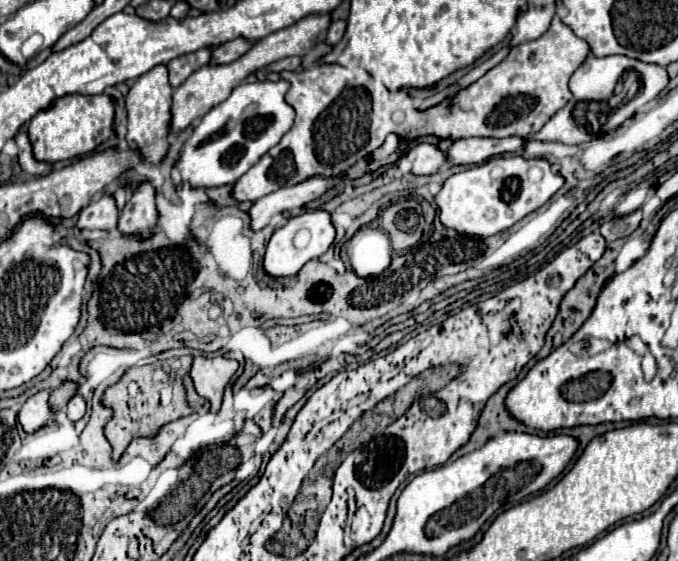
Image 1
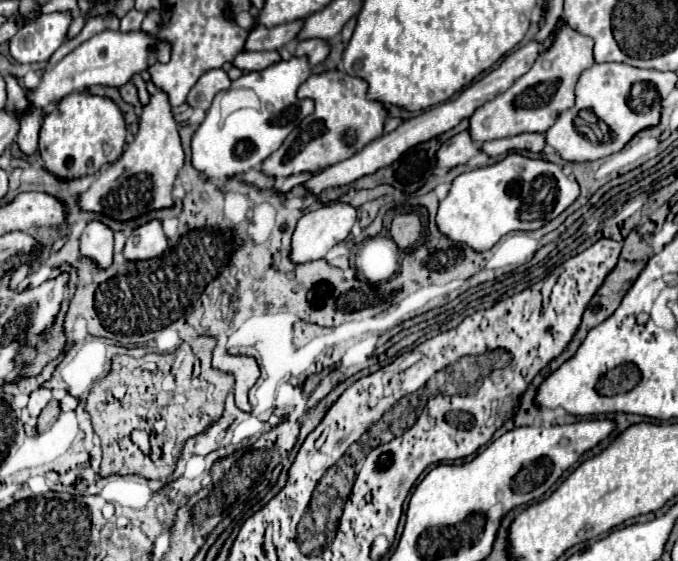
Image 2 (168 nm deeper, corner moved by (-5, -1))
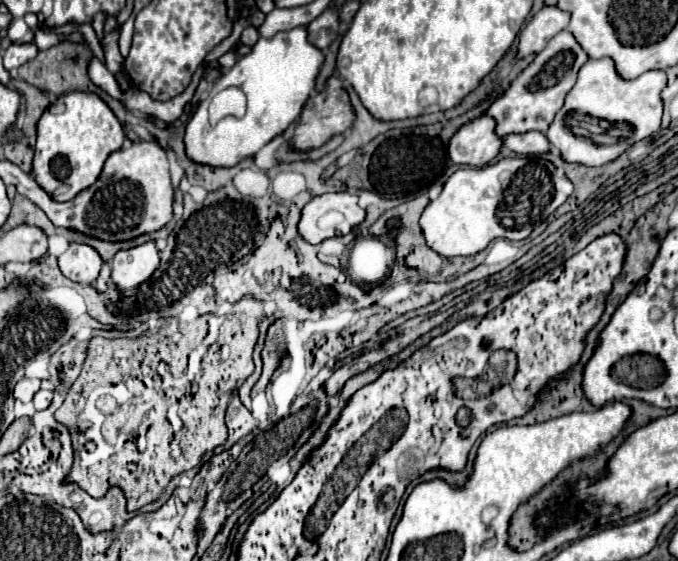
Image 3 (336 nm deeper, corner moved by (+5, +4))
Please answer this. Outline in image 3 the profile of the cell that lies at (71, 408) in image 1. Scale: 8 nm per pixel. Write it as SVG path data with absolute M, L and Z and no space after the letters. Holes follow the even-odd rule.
M40 389L36 395L34 395L34 399L32 399L32 403L34 403L34 407L38 409L38 411L42 411L42 409L46 409L50 403L52 403L52 391L46 391L46 389Z

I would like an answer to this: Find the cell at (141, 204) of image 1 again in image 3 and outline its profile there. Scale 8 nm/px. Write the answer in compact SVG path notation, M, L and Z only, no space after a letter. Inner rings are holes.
M152 241L138 245L138 247L132 247L128 251L118 251L116 257L112 259L112 283L116 285L116 291L122 297L132 297L138 293L138 287L154 275L158 265L160 265L160 253Z

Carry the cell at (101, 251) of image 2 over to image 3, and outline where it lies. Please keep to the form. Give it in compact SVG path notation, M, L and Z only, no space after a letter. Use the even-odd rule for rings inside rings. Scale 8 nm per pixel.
M72 243L68 251L58 257L58 267L70 281L90 285L98 279L98 273L102 269L102 259L92 247Z

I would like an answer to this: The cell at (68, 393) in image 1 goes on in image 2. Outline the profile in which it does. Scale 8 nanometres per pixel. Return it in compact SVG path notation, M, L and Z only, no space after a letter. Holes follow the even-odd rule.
M52 400L44 410L42 414L38 416L37 431L39 434L46 432L56 422L56 418L60 416L60 402L58 400Z

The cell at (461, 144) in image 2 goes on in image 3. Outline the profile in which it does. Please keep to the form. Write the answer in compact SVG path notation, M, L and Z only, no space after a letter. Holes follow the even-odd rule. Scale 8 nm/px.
M484 115L464 125L450 139L450 159L472 167L488 165L502 149L502 137L494 133L494 119Z

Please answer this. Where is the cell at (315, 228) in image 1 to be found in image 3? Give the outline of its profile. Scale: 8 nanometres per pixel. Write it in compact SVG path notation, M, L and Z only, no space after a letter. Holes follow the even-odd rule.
M348 191L324 193L304 207L298 231L308 243L320 243L328 237L348 235L364 219L366 211L358 205L356 195Z

